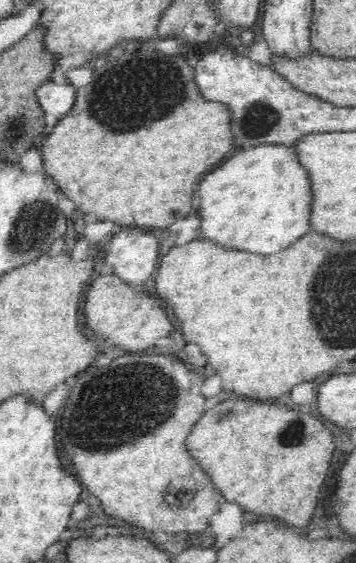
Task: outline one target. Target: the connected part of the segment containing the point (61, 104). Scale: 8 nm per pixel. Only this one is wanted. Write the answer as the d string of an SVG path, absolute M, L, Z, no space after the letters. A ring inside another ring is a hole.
M46 81L36 92L42 110L50 116L61 119L72 110L76 102L77 87L71 84L54 84Z

